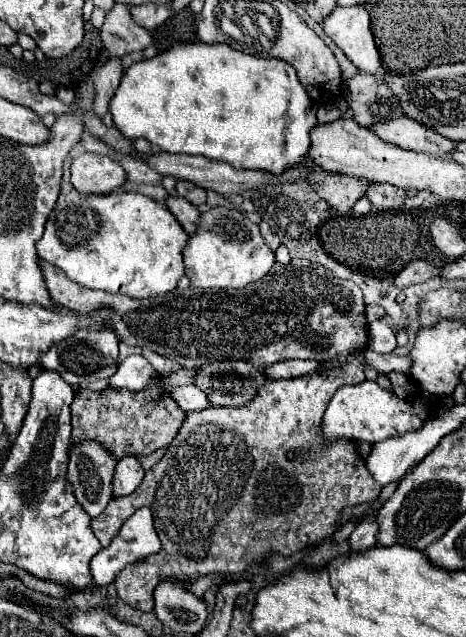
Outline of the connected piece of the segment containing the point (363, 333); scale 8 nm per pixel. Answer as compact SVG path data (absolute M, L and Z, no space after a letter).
M291 259L289 265L281 265L281 263L275 263L269 271L269 275L265 277L265 281L257 281L257 285L249 285L249 289L233 289L233 291L197 291L197 297L195 297L195 289L183 289L181 293L179 291L169 291L165 295L157 295L157 297L149 297L149 299L131 299L131 297L125 297L125 295L113 295L113 293L105 293L105 291L89 291L77 283L73 283L65 273L61 273L61 269L53 267L53 265L47 265L45 261L39 261L41 269L43 269L43 275L45 275L45 281L47 281L47 289L53 297L53 301L59 305L59 307L65 307L73 313L79 313L79 315L91 315L95 309L101 309L101 307L107 307L111 309L111 317L109 317L109 327L115 329L115 333L119 335L119 341L123 341L125 345L139 345L139 347L147 347L155 353L159 353L161 357L173 361L173 363L179 363L181 367L189 367L189 369L197 369L209 361L219 361L219 359L247 359L247 361L253 361L257 365L273 365L277 361L287 361L287 359L317 359L317 361L329 361L329 359L335 359L339 355L351 355L351 353L357 353L361 351L363 347L367 347L369 343L369 323L365 319L365 303L363 303L363 295L361 295L361 289L353 283L353 281L345 281L345 279L337 279L329 269L325 269L323 265L317 265L317 263L311 263L307 259Z

